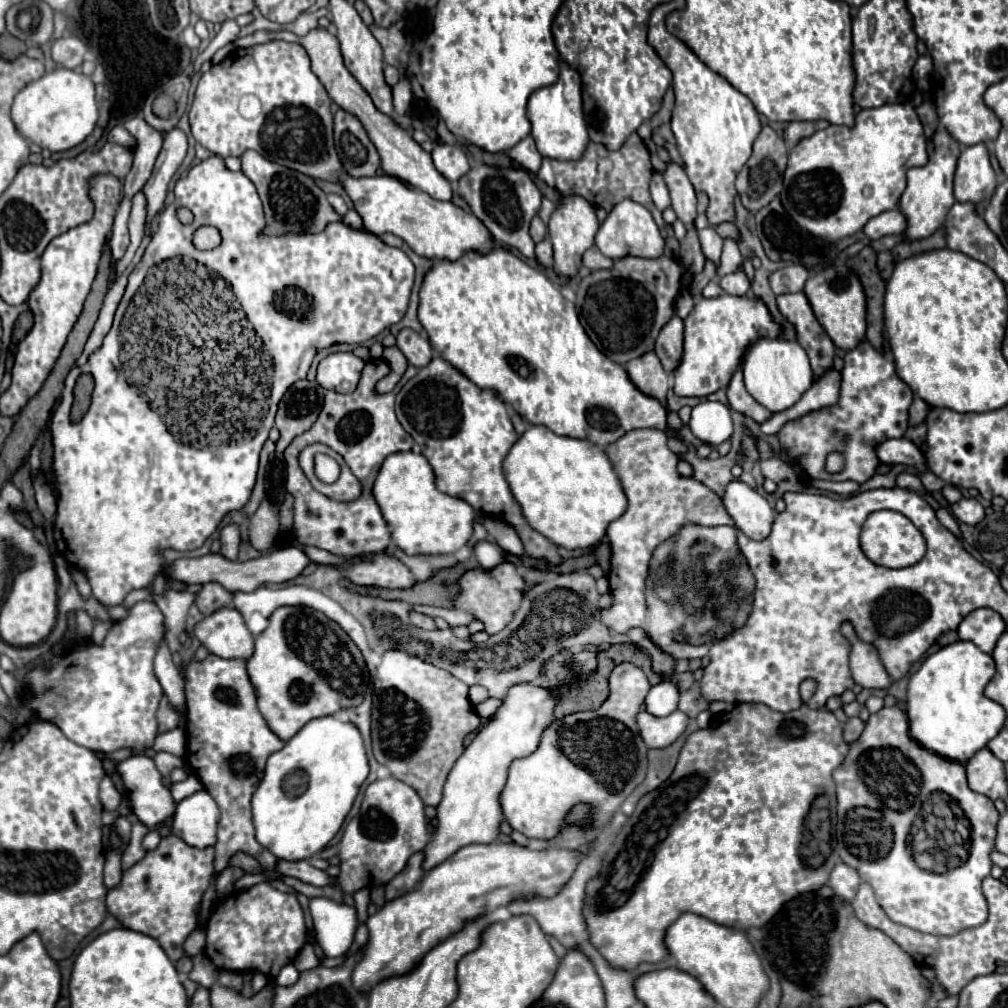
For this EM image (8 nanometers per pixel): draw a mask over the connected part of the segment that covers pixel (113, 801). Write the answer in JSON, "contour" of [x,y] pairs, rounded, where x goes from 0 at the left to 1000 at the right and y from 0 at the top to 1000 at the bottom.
{"contour":[[[107,770],[99,776],[99,794],[101,794],[101,798],[103,798],[105,804],[117,802],[119,794],[121,794],[119,786],[113,782],[113,778],[111,778],[111,774]]]}

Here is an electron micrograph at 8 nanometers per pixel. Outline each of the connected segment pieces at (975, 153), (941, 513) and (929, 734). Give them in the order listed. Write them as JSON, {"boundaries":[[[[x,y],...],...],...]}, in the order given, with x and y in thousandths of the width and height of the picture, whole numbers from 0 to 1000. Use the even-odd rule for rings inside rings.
{"boundaries":[[[[976,143],[960,145],[950,157],[946,175],[946,194],[950,200],[974,200],[988,188],[988,171],[982,165],[980,149]]],[[[933,504],[931,508],[929,508],[929,512],[931,512],[931,516],[933,516],[933,520],[935,522],[938,522],[950,536],[954,536],[954,528],[952,528],[952,522],[950,522],[950,518],[946,516],[946,512],[940,508],[940,506],[937,506],[937,504]]],[[[952,635],[921,651],[901,677],[899,708],[903,714],[903,730],[907,730],[915,742],[923,742],[923,746],[931,746],[931,750],[950,754],[952,758],[978,742],[998,716],[996,702],[976,690],[976,681],[984,675],[986,667],[984,651],[964,637]]]]}

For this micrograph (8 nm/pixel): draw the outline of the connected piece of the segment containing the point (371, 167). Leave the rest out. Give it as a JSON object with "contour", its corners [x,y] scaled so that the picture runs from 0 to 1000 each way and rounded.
{"contour":[[[343,111],[331,113],[331,141],[333,151],[347,175],[371,175],[377,169],[377,155],[369,139],[365,137],[359,121]]]}

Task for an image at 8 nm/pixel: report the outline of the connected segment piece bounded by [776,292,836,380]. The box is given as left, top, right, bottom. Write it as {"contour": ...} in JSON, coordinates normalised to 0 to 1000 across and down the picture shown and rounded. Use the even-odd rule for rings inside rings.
{"contour":[[[796,290],[776,292],[770,296],[770,302],[772,302],[772,308],[776,310],[776,313],[784,321],[788,321],[792,341],[800,347],[804,361],[806,361],[808,377],[812,377],[817,369],[825,367],[827,349],[829,349],[825,337],[821,335],[817,325],[812,321],[810,313]]]}

